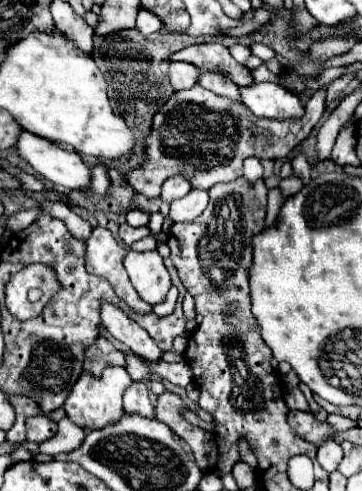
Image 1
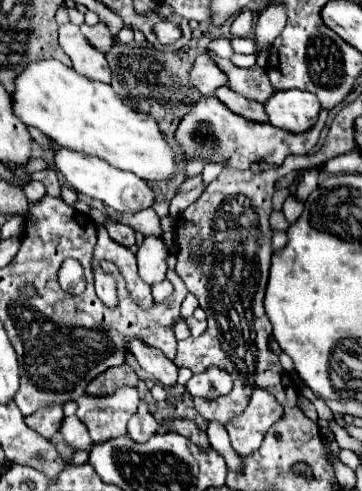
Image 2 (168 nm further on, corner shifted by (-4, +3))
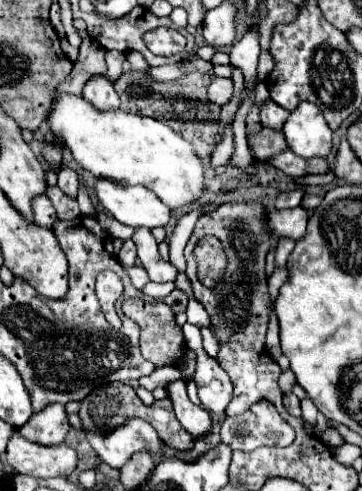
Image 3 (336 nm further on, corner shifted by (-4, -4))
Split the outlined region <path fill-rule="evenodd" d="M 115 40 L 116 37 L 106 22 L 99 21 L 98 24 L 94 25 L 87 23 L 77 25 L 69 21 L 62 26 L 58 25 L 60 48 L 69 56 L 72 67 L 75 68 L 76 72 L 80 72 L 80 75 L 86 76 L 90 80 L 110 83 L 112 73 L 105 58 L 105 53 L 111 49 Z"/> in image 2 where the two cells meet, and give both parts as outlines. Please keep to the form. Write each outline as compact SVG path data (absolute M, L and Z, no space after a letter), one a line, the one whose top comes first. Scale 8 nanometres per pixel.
M67 22L58 25L58 42L63 52L69 56L72 67L87 79L110 83L112 73L105 53L88 43L81 33L80 25Z
M99 21L98 24L94 25L80 24L80 29L81 33L87 38L88 43L101 53L106 53L111 49L112 44L116 40L115 35L111 32L106 22Z

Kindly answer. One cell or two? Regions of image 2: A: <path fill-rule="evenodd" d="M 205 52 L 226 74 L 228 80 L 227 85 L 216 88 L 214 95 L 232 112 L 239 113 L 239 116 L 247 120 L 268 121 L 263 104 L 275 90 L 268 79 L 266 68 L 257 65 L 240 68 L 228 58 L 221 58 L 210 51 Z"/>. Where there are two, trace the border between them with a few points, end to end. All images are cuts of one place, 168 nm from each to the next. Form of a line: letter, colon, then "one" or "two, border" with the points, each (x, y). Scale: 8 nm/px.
A: two, border (225, 85), (244, 95), (262, 104)

